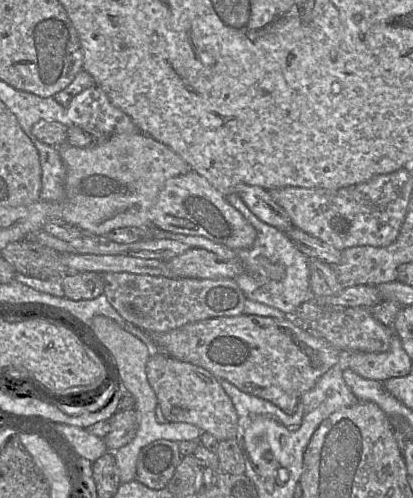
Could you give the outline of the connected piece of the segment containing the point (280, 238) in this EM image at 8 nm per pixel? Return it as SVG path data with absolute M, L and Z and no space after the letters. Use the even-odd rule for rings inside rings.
M232 193L224 197L227 202L239 211L255 228L257 236L252 247L248 249L230 249L205 237L178 233L150 235L149 238L177 240L187 244L191 248L200 248L210 251L222 259L237 260L241 262L245 272L236 277L234 280L244 292L246 298L276 308L282 311L287 317L293 315L297 307L314 296L309 286L310 258L303 254L285 233L258 219L236 193ZM269 264L283 267L284 276L282 279L272 280L266 276L265 266Z

